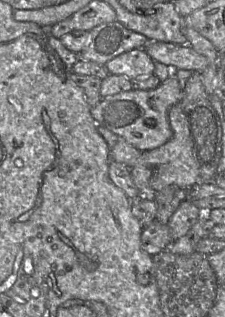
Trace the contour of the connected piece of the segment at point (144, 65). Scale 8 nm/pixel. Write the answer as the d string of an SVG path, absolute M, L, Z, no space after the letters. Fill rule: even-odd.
M134 49L116 56L104 66L110 74L123 75L131 80L151 76L155 61L144 49Z

